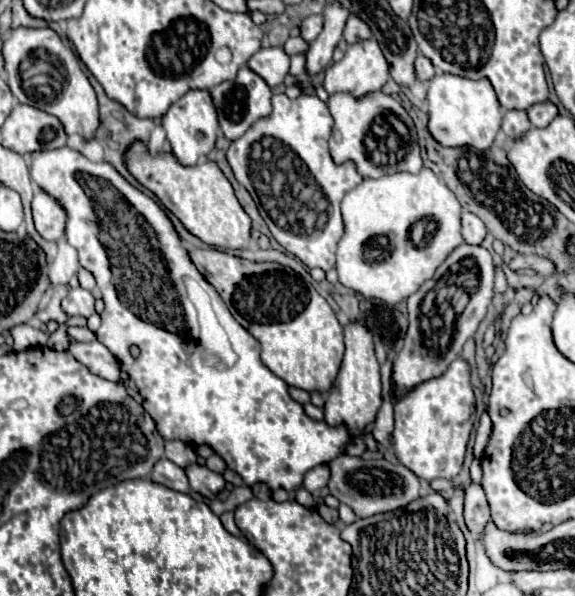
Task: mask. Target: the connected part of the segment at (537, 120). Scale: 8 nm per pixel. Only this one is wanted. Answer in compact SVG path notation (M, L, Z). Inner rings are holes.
M550 102L534 104L534 106L528 110L528 118L530 118L532 126L536 126L536 128L548 126L556 116L558 116L558 110L556 110L556 106L550 104Z

